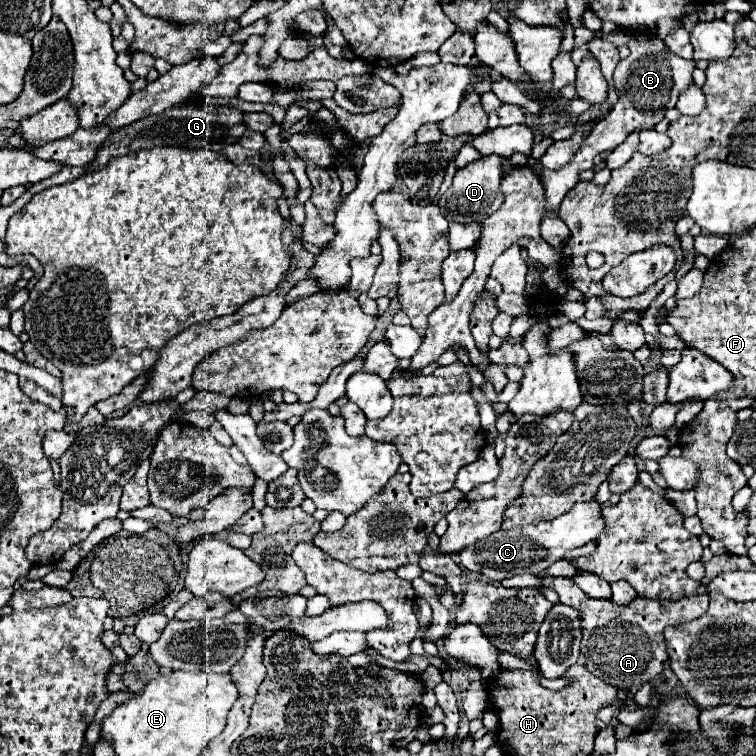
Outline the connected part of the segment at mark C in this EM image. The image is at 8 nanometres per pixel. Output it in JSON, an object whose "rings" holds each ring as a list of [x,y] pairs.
{"rings":[[[591,498],[587,502],[577,502],[567,514],[555,520],[539,522],[535,526],[525,526],[525,528],[511,528],[507,532],[497,530],[487,540],[479,540],[479,544],[465,548],[461,560],[467,570],[485,576],[497,576],[497,580],[523,572],[535,574],[543,568],[549,568],[551,562],[563,558],[569,550],[579,548],[591,540],[597,540],[603,530],[605,530],[605,520],[601,514],[601,504],[597,502],[597,498]]]}

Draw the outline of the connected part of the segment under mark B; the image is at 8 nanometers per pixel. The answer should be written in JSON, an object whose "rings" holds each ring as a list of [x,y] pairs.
{"rings":[[[633,36],[629,40],[631,54],[621,60],[615,68],[615,90],[617,104],[613,110],[591,130],[591,134],[581,144],[579,152],[573,160],[561,170],[543,170],[543,184],[547,188],[547,210],[557,210],[565,198],[565,194],[577,184],[577,176],[581,170],[591,168],[591,160],[601,152],[615,150],[629,134],[633,134],[641,126],[655,126],[663,120],[665,112],[675,108],[677,98],[691,88],[693,84],[693,60],[685,60],[675,56],[659,38]]]}

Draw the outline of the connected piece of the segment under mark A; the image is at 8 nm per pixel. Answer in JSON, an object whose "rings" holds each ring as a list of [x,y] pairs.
{"rings":[[[541,576],[541,586],[559,594],[563,604],[577,608],[583,616],[583,648],[585,668],[615,688],[639,688],[643,682],[653,680],[669,660],[667,644],[663,638],[665,626],[679,626],[697,620],[707,612],[709,596],[693,594],[679,600],[659,600],[637,596],[627,606],[619,606],[609,600],[587,596],[569,576]]]}

